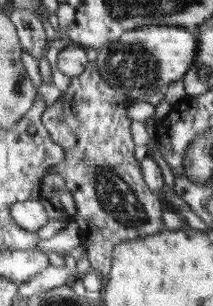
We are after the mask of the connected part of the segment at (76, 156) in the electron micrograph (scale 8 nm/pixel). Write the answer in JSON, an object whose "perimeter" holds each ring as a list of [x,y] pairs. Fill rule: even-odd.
{"perimeter":[[[95,61],[90,62],[79,77],[70,78],[68,81],[69,85],[52,106],[44,111],[42,122],[49,130],[53,141],[65,149],[65,160],[52,168],[64,177],[66,189],[74,197],[76,208],[74,219],[78,223],[81,237],[88,250],[91,269],[97,270],[107,279],[114,263],[114,247],[119,242],[146,238],[166,229],[161,219],[163,205],[157,193],[145,181],[142,161],[135,159],[135,143],[131,137],[133,119],[129,119],[129,107],[135,99],[109,86]]]}

